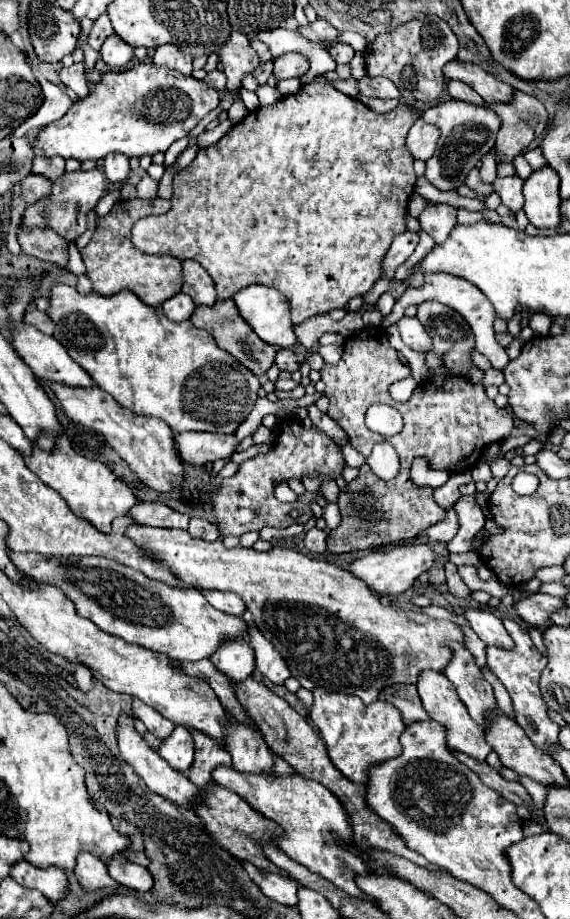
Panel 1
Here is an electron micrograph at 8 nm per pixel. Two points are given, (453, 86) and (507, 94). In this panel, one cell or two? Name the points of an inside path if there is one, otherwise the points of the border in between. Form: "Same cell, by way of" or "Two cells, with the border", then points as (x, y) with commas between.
Two cells, with the border (447, 81), (457, 80), (466, 83), (483, 97), (485, 104)

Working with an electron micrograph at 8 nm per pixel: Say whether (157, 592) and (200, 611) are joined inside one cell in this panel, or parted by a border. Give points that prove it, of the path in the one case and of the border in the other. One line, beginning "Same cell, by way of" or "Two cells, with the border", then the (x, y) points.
Same cell, by way of (163, 593), (195, 607)

